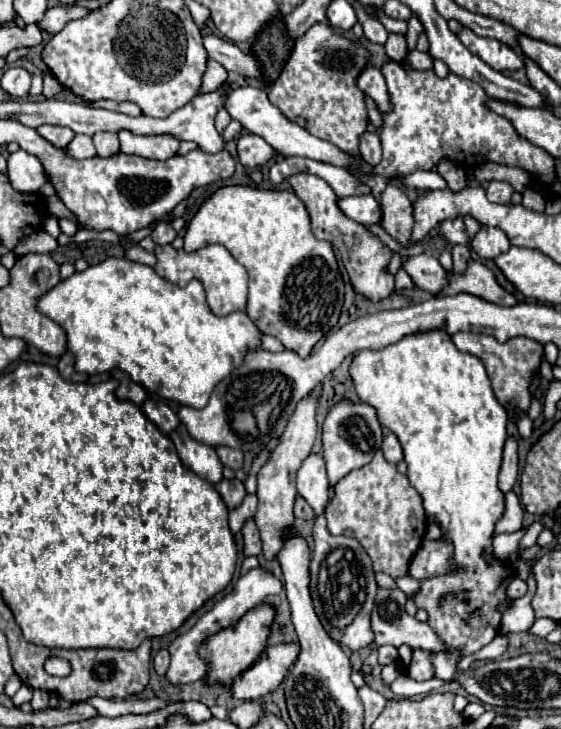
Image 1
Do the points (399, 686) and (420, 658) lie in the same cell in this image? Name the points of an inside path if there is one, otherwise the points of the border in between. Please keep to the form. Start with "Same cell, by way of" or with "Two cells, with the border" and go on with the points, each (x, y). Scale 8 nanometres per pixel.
Two cells, with the border (403, 671), (405, 675), (410, 676), (412, 680), (415, 680), (417, 682), (424, 682), (434, 677)

